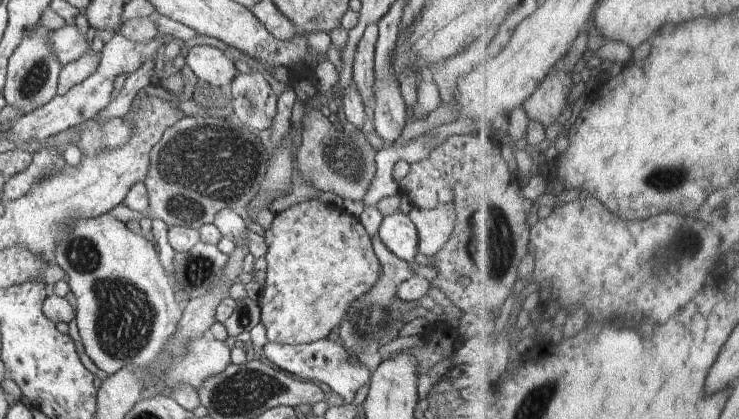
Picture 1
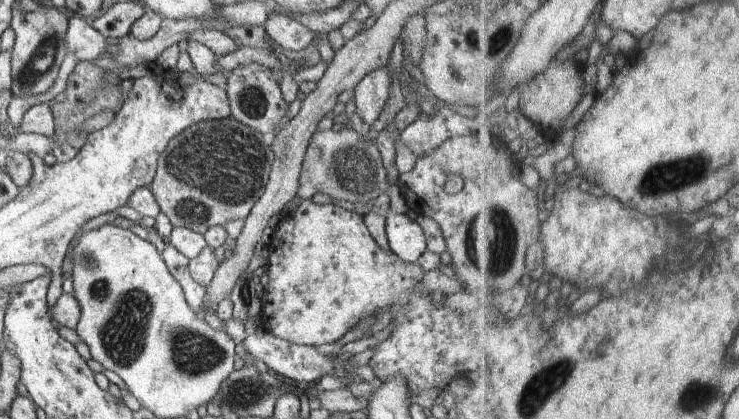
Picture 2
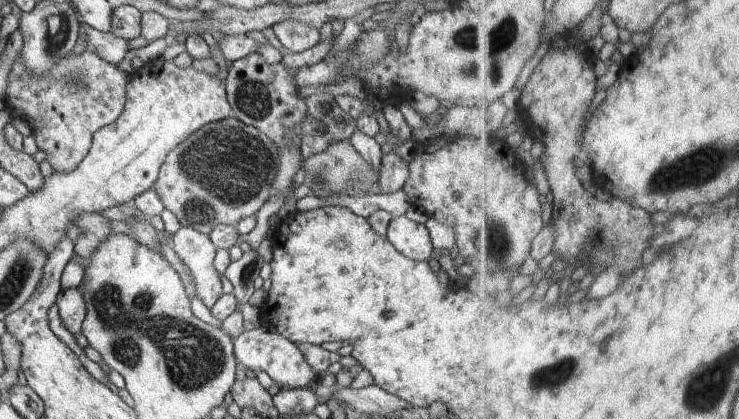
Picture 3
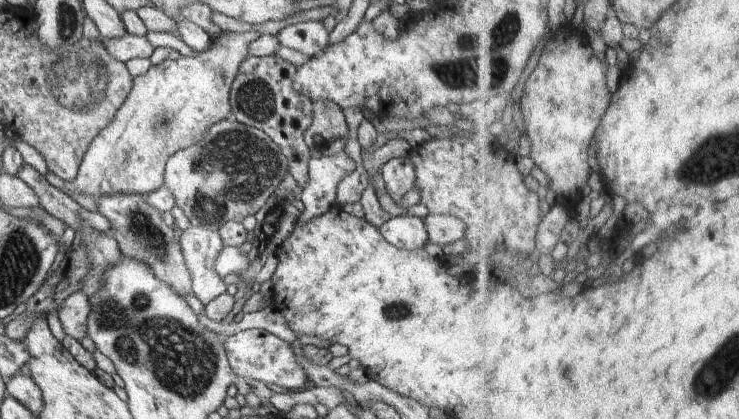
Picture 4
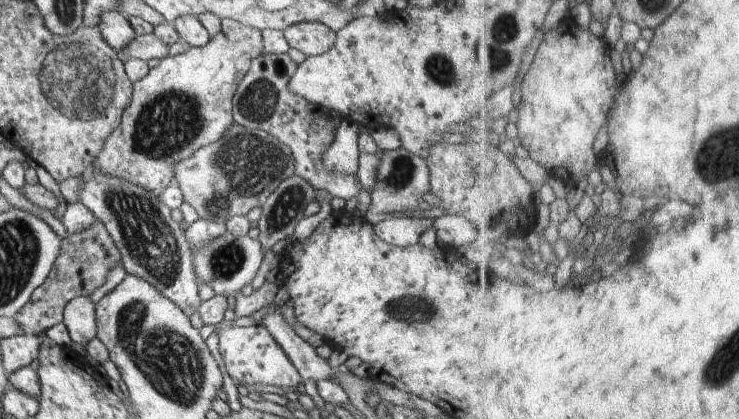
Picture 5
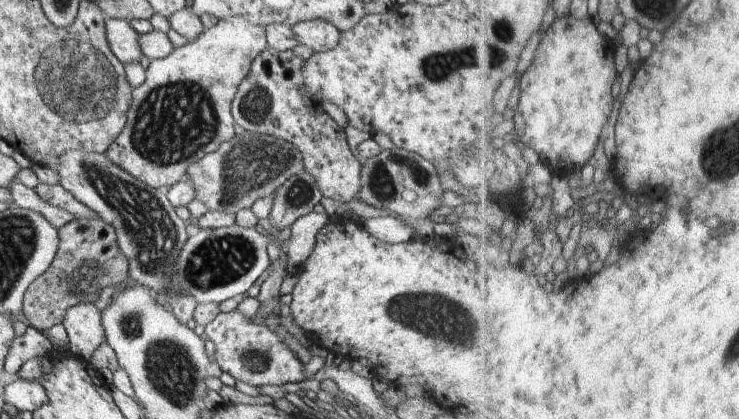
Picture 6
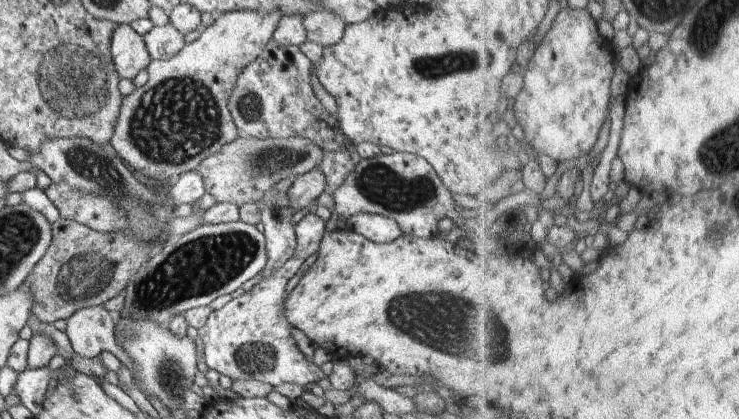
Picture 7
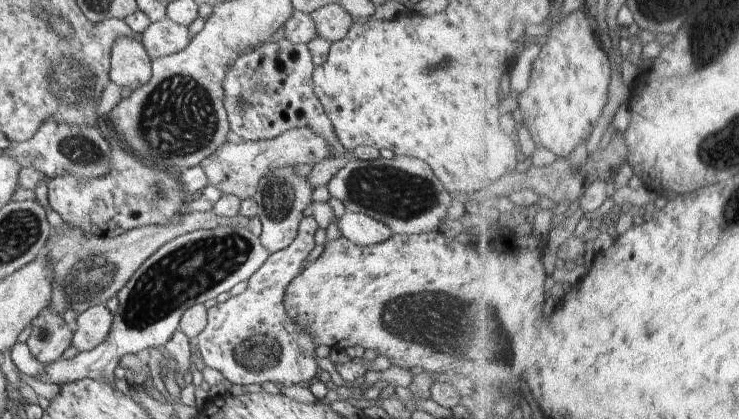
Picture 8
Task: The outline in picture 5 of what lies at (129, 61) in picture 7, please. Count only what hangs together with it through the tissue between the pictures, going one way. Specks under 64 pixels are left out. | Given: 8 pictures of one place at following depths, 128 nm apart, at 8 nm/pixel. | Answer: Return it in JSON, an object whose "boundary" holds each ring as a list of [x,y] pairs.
{"boundary":[[[120,11],[103,12],[98,27],[102,38],[118,52],[118,55],[136,35],[128,19]]]}

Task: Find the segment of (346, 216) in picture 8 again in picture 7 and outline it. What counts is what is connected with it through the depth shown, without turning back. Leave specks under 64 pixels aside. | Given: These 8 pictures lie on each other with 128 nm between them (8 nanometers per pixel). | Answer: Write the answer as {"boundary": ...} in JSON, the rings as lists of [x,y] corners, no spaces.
{"boundary":[[[358,213],[346,222],[348,228],[375,243],[389,243],[403,234],[398,222],[384,215]]]}

